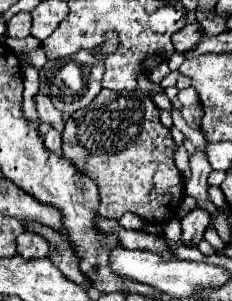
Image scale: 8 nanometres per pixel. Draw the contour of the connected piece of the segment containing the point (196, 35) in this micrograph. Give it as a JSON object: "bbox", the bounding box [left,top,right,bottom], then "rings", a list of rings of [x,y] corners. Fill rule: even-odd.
{"bbox":[172,23,202,53],"rings":[[[192,23],[192,25],[186,25],[182,31],[178,31],[178,33],[172,37],[172,43],[174,43],[176,53],[186,53],[186,51],[192,49],[200,39],[202,39],[202,27],[200,27],[198,23]]]}

